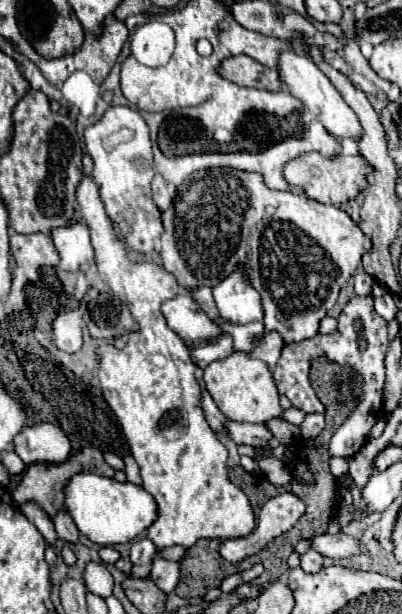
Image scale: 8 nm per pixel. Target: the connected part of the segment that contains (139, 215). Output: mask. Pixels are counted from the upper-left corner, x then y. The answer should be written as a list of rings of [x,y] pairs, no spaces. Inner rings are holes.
[[[110,107],[84,131],[84,141],[86,151],[94,159],[92,175],[100,187],[106,213],[120,227],[128,251],[152,251],[162,235],[162,217],[150,193],[150,183],[154,177],[152,143],[142,115],[130,107]]]

